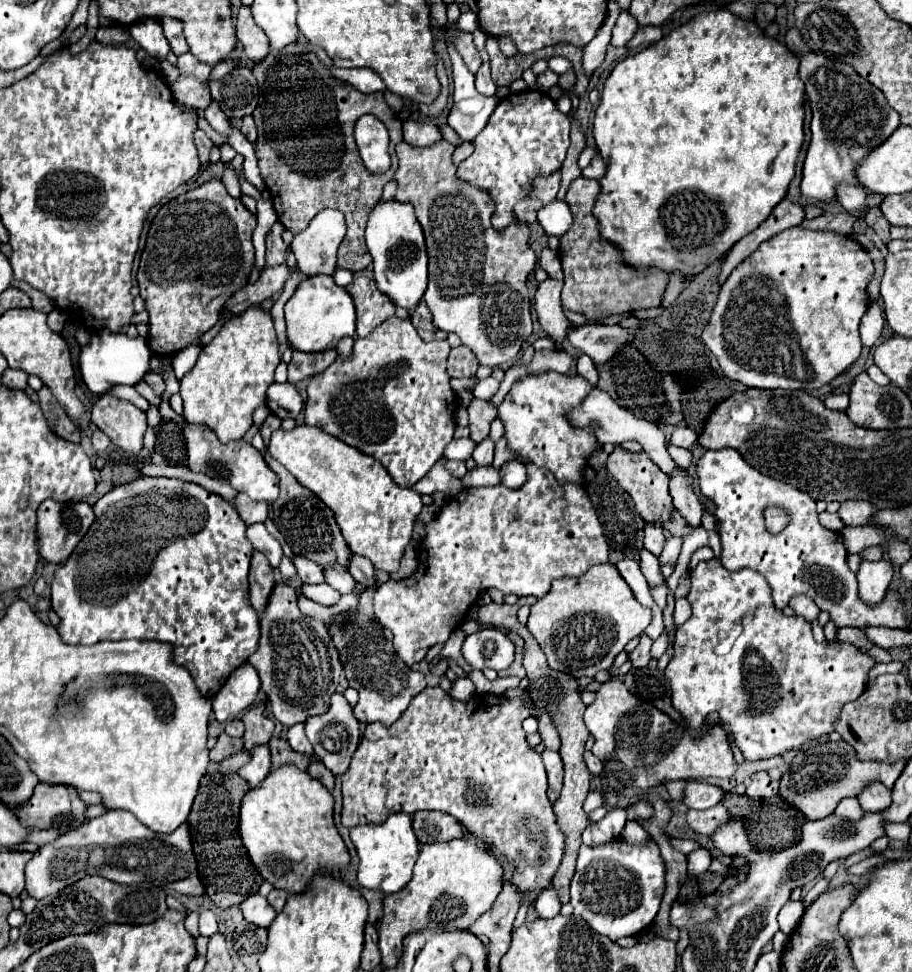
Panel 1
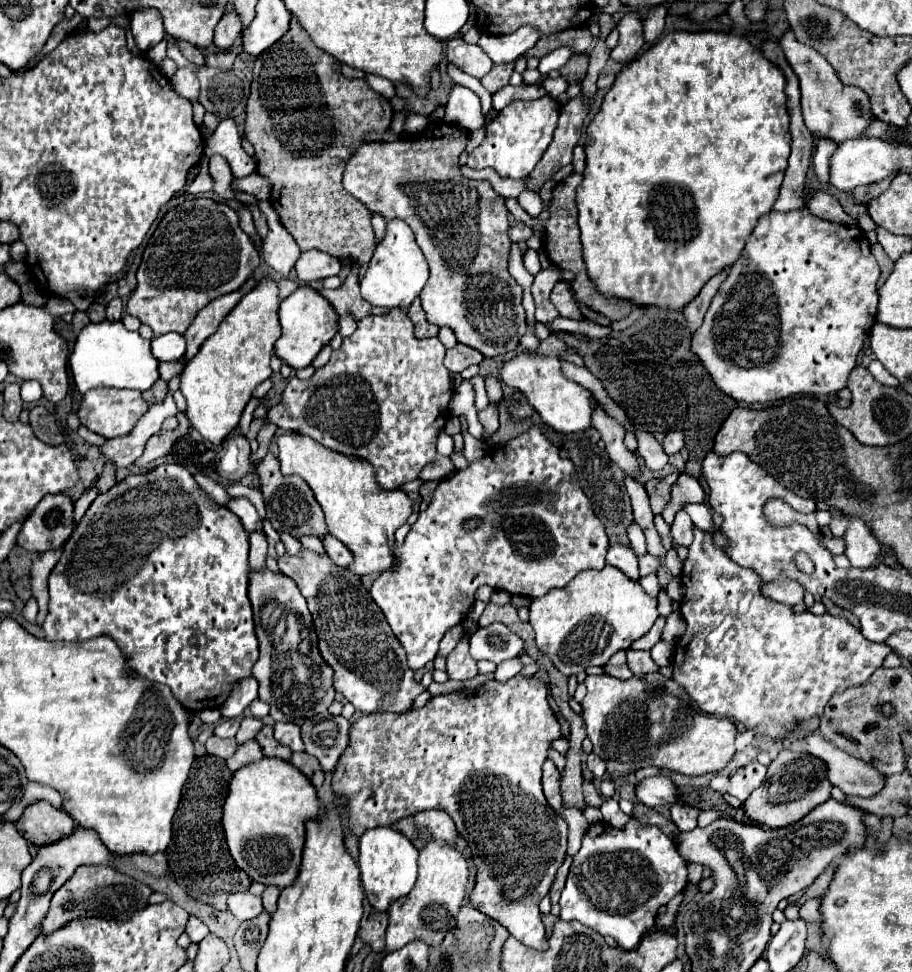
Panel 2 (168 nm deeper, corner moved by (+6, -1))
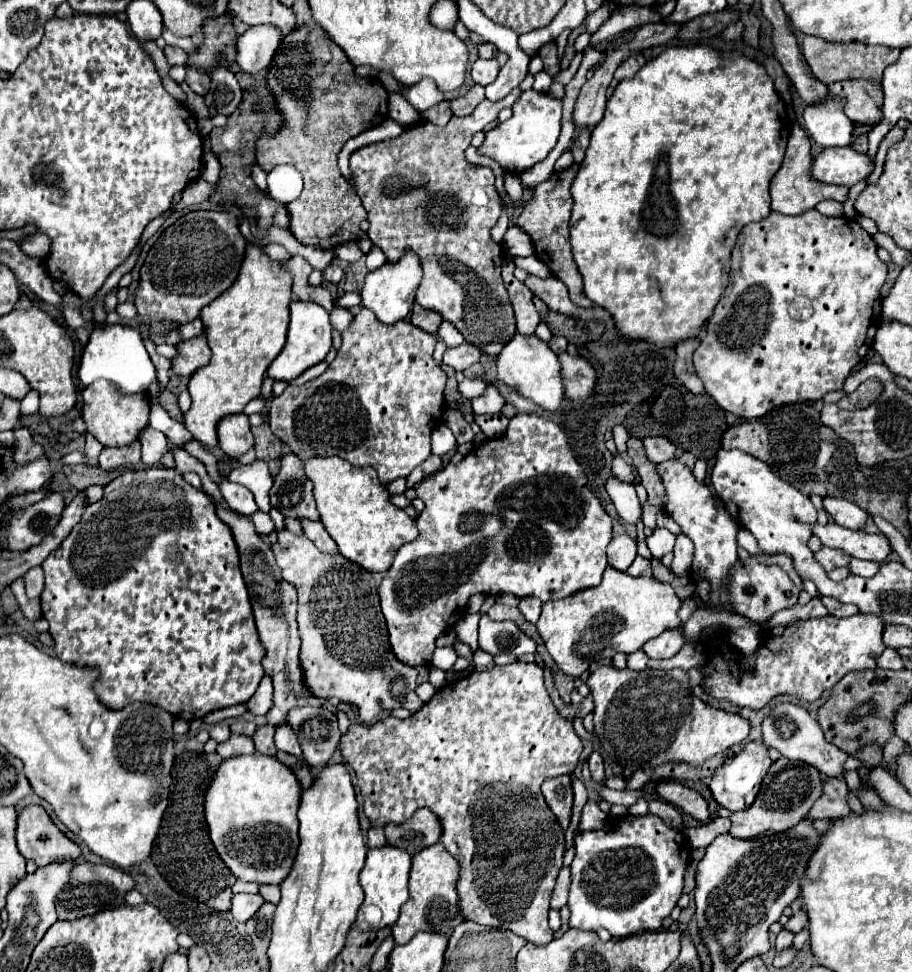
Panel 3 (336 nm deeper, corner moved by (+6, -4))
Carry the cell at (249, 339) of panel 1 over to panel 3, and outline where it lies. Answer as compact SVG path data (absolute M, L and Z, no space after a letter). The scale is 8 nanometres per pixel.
M247 243L245 259L241 263L239 275L235 283L219 295L219 299L211 301L209 307L203 307L203 313L199 319L205 325L207 343L211 347L211 361L207 367L199 369L191 381L189 381L189 393L193 399L191 409L185 413L185 427L187 431L205 447L217 445L217 421L229 413L241 413L245 405L259 397L261 383L265 379L265 371L271 365L271 361L281 353L287 337L287 325L289 325L289 303L293 299L291 293L293 275L279 267L277 261L269 259L269 255L263 251L261 243Z

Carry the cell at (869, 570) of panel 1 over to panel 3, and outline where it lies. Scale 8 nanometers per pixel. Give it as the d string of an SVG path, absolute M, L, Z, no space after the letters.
M825 497L823 499L823 507L825 511L831 515L831 519L843 527L859 527L863 529L865 527L865 521L867 521L867 513L847 501L847 499L841 499L841 497Z

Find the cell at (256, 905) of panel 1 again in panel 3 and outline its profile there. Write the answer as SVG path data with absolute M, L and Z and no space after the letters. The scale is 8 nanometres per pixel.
M237 893L233 895L233 907L231 913L237 921L247 921L255 915L255 911L265 903L265 899L257 893L257 895L247 895L247 893Z

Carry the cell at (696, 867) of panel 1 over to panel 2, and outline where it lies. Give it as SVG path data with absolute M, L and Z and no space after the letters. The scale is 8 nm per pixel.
M629 820L625 828L613 828L605 822L589 826L581 850L573 856L567 884L561 892L561 918L577 920L601 936L611 936L623 950L633 950L653 928L657 910L665 906L687 884L687 862L679 856L677 846L657 828Z

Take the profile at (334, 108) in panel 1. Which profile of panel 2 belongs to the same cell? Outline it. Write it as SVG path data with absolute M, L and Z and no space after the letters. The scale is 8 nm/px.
M291 20L291 28L283 40L277 40L271 48L267 48L267 52L255 58L243 134L255 148L257 172L271 182L269 202L301 250L317 248L339 260L353 262L359 268L369 264L375 248L375 234L369 222L371 214L361 200L343 188L341 176L347 160L359 146L365 144L363 138L373 132L387 132L391 118L391 102L385 96L373 92L363 80L343 78L339 74L339 62L331 60L331 56L325 52L319 52L303 28L295 24L295 20Z

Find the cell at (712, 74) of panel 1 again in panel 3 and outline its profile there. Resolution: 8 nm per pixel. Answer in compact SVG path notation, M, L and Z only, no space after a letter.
M697 45L697 47L667 47L657 59L649 61L639 75L623 79L611 99L607 101L605 117L591 133L585 159L571 185L573 211L571 211L571 251L579 273L583 275L583 293L595 305L609 311L615 321L615 329L623 339L649 341L657 347L675 347L681 341L699 337L707 319L713 315L725 287L729 285L729 257L743 225L765 219L771 213L769 181L783 163L783 151L791 133L791 119L787 117L785 103L777 95L767 71L753 59L739 53L721 57L719 51Z

